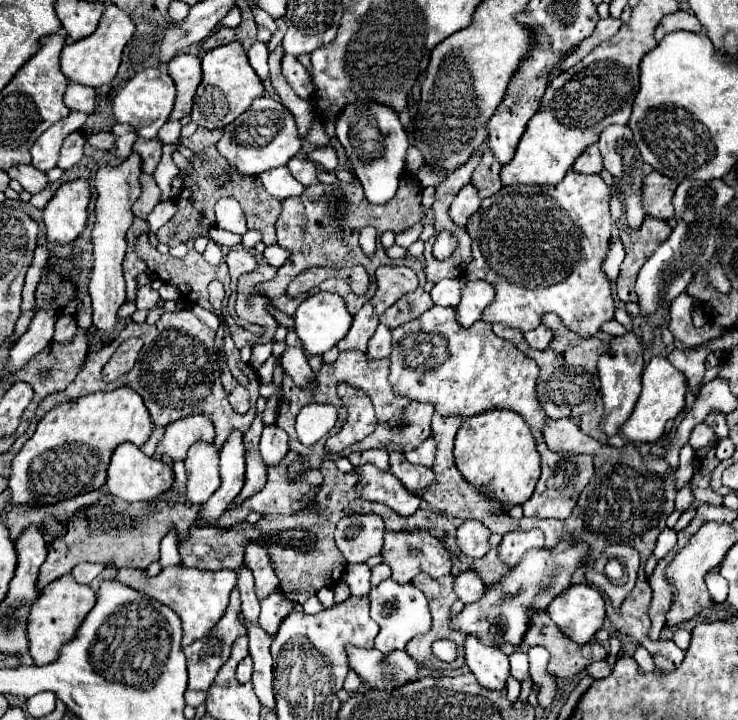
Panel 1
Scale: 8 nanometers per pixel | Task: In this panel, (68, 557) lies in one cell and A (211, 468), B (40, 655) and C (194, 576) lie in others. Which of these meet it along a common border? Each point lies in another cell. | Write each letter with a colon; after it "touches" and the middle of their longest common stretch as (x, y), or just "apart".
A: touches (192, 503)
B: touches (55, 579)
C: touches (130, 567)

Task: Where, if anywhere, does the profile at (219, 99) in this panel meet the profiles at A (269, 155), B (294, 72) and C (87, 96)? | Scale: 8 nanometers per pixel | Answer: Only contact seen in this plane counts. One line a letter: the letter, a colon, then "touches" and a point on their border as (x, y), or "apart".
A: touches (245, 110)
B: apart
C: apart

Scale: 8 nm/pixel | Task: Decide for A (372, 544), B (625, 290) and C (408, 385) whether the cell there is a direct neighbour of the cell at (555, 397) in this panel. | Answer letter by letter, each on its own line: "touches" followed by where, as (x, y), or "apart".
A: apart
B: apart
C: touches (533, 361)

